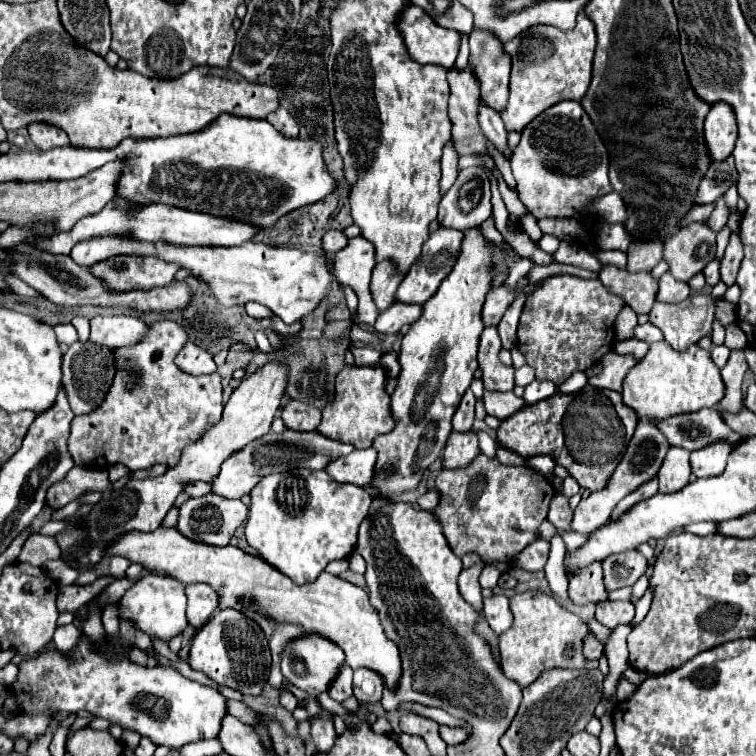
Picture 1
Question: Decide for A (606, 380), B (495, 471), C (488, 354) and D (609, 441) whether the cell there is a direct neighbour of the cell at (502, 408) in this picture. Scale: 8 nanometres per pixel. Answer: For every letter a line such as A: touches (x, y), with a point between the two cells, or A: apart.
A: apart
B: apart
C: touches (498, 391)
D: touches (514, 413)

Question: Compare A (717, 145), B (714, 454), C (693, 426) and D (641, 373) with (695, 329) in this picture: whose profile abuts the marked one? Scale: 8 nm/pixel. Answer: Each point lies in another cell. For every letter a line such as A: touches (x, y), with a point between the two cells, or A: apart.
A: apart
B: apart
C: apart
D: touches (677, 349)

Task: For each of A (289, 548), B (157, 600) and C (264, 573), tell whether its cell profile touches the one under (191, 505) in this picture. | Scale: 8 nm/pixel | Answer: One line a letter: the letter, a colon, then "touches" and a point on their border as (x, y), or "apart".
A: touches (247, 515)
B: apart
C: touches (199, 542)

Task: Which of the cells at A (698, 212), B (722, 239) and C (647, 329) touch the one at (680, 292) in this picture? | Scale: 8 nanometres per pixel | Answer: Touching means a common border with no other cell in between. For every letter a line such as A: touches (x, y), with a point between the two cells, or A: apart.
A: apart
B: apart
C: apart

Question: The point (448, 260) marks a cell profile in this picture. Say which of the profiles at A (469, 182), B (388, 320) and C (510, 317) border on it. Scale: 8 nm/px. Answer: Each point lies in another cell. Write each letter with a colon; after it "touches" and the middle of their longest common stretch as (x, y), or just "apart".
A: touches (451, 228)
B: touches (408, 303)
C: apart

